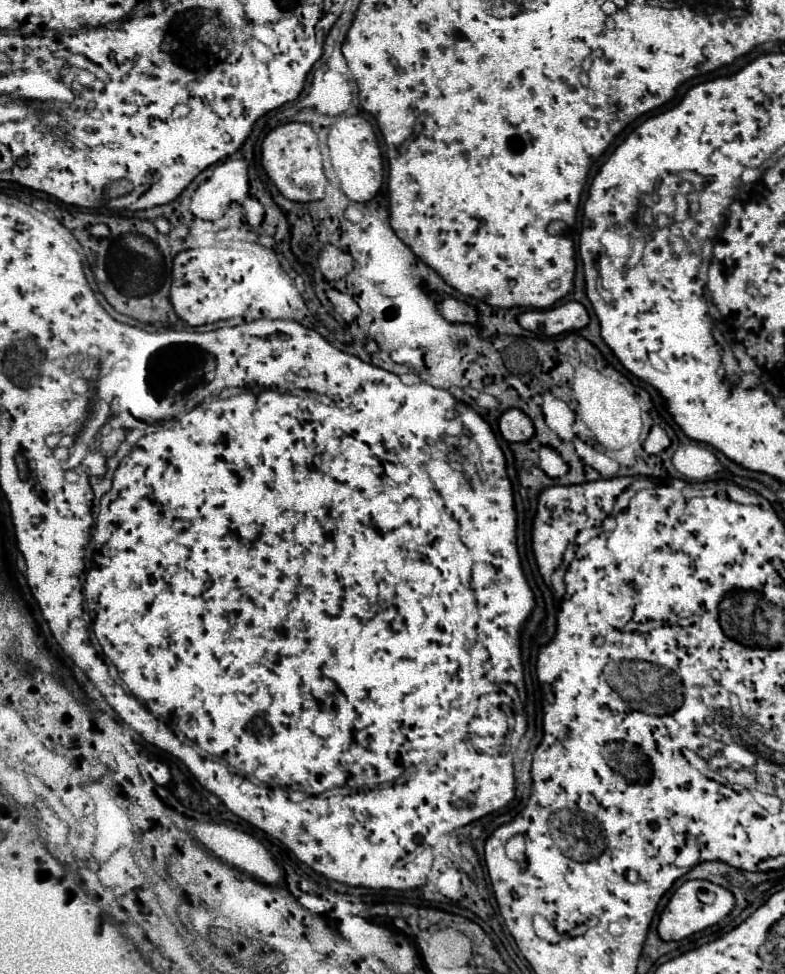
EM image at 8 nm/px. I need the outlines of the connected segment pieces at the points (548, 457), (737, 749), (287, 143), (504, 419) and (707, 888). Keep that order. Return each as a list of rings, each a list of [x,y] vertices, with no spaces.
[[[543,447],[543,449],[539,451],[539,457],[541,457],[541,469],[543,469],[551,479],[559,479],[559,477],[567,475],[569,465],[567,465],[551,447]]]
[[[730,743],[717,753],[719,753],[719,755],[723,753],[729,763],[738,763],[740,765],[747,765],[747,767],[753,767],[755,761],[764,759],[758,753],[754,753],[750,751],[750,749],[748,750],[746,746],[739,743]]]
[[[285,123],[269,131],[263,141],[261,163],[265,173],[277,185],[277,189],[291,201],[319,201],[325,197],[327,177],[323,171],[323,159],[317,133],[305,123]]]
[[[507,409],[499,419],[499,431],[511,443],[527,443],[535,435],[533,421],[521,409]]]
[[[685,881],[669,899],[667,907],[661,913],[657,933],[663,941],[681,941],[693,933],[699,933],[715,923],[719,923],[723,917],[727,917],[733,911],[735,898],[733,893],[721,885],[715,885],[711,881]]]

